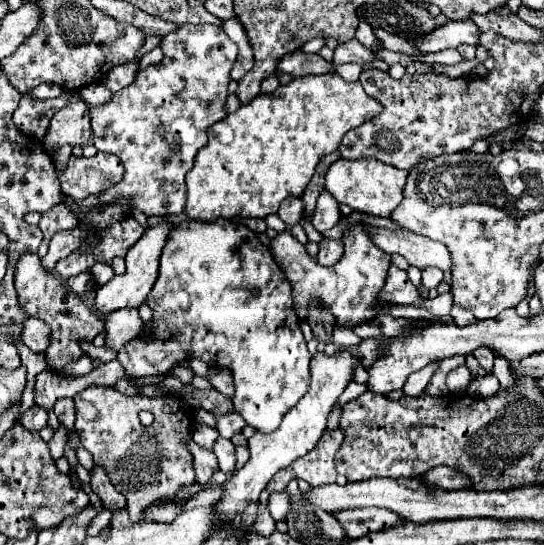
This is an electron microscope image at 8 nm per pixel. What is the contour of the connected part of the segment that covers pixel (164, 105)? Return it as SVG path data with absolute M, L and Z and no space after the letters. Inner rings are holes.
M182 25L178 31L168 33L162 39L164 59L156 65L140 69L134 83L114 93L114 101L92 109L94 147L104 153L114 153L122 159L126 169L124 181L112 189L100 193L102 205L130 197L134 207L146 215L178 215L186 205L186 171L192 169L194 157L200 147L206 145L206 131L216 121L226 117L224 105L228 97L230 69L238 57L236 43L218 25Z

